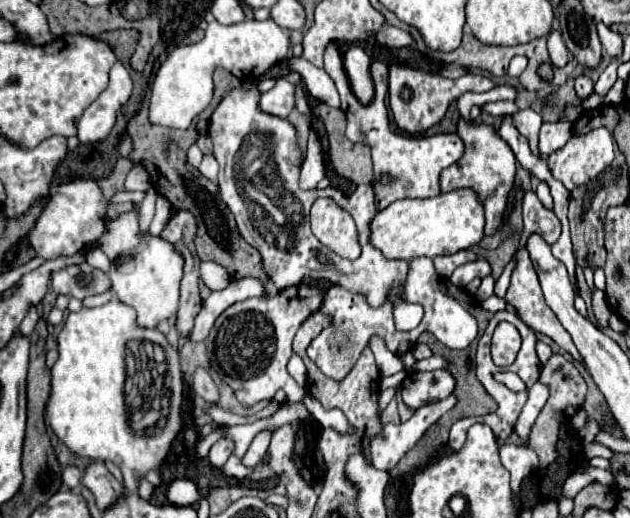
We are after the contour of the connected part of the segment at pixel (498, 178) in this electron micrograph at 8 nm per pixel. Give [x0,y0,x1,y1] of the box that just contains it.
[440,119,516,235]

